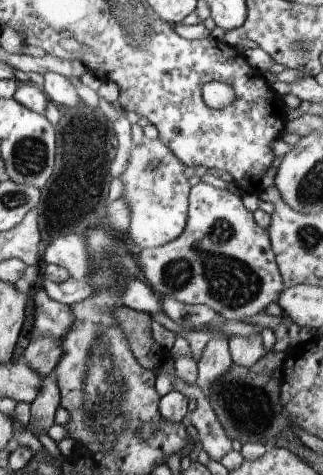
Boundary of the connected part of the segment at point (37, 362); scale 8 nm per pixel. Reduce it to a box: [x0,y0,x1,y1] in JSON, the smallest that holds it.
[20,337,61,377]

